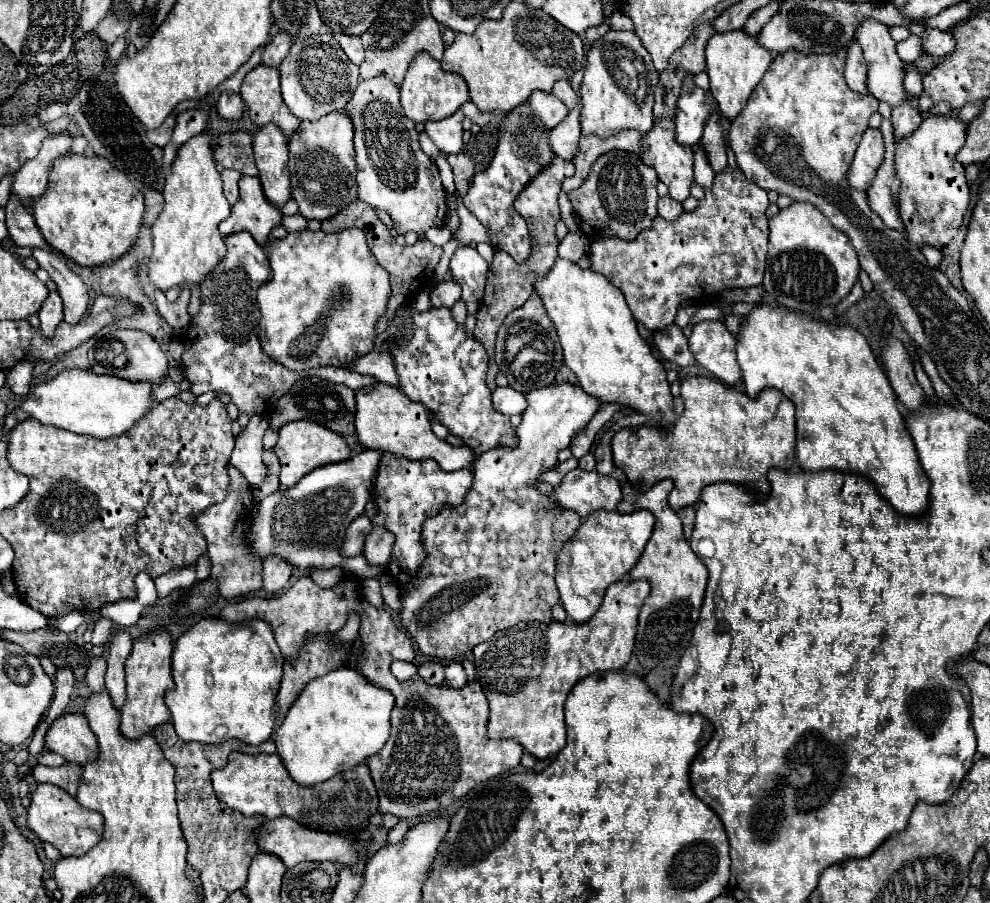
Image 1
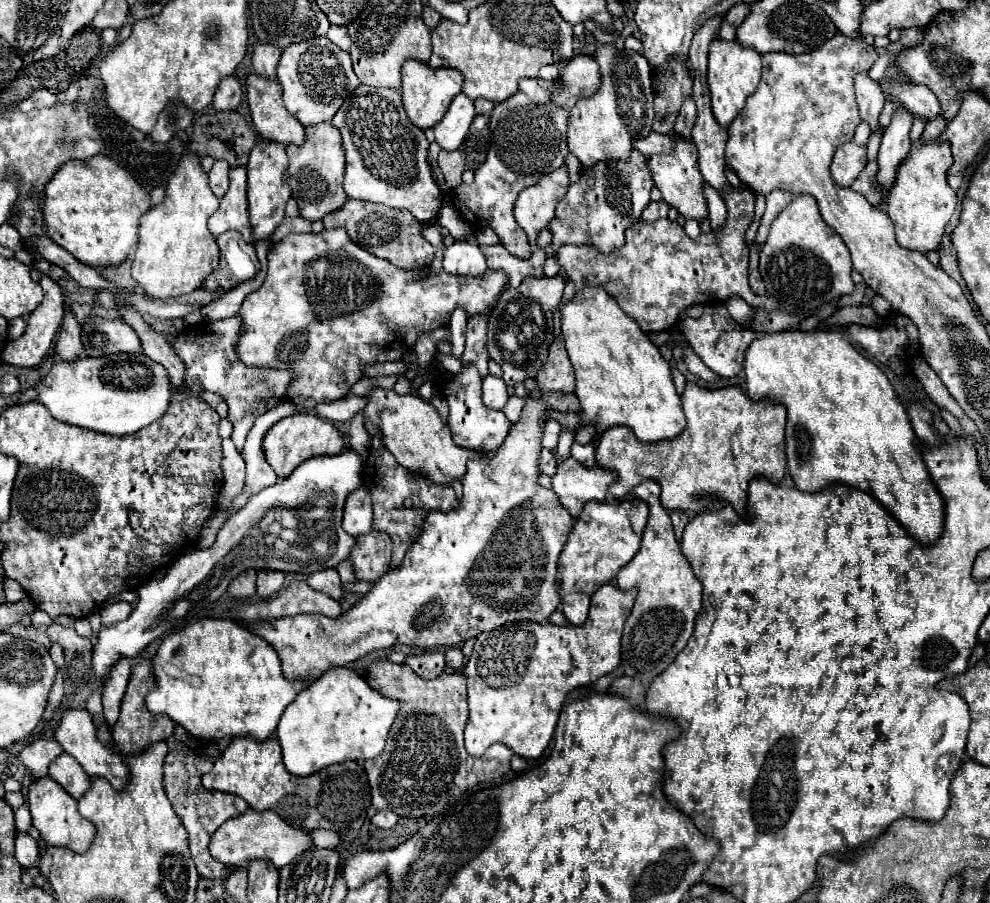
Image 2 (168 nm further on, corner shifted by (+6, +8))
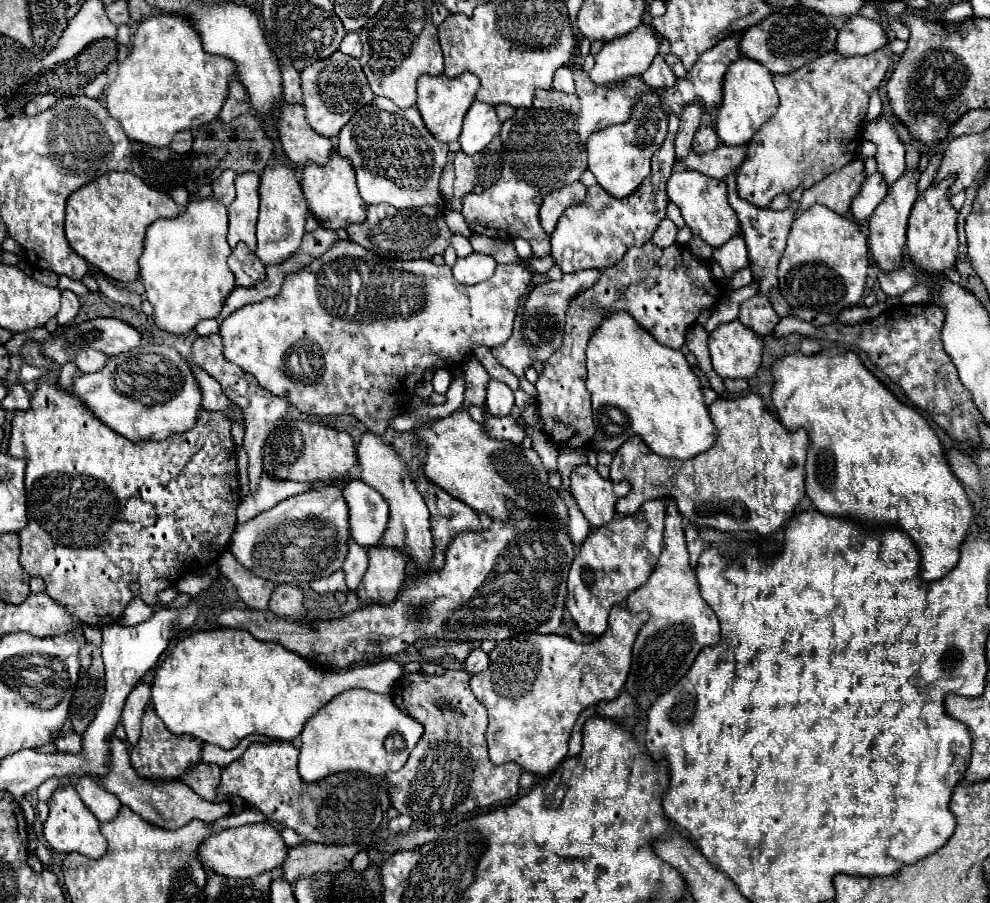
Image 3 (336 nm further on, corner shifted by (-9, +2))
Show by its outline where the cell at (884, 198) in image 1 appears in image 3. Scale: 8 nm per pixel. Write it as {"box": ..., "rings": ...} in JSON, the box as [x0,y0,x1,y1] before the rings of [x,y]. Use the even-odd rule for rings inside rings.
{"box":[850,172,888,222],"rings":[[[878,172],[866,176],[866,180],[864,180],[862,186],[860,186],[860,192],[854,196],[854,200],[852,200],[852,204],[850,204],[850,214],[852,214],[852,218],[854,218],[856,222],[868,220],[868,218],[874,214],[876,206],[884,200],[886,192],[888,192],[888,186],[886,186],[884,178],[882,178]]]}

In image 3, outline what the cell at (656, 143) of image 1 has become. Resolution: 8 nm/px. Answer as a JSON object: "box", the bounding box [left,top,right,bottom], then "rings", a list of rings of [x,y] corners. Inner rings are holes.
{"box":[666,170,742,248],"rings":[[[684,170],[684,172],[676,172],[670,176],[666,190],[668,190],[670,202],[674,202],[680,208],[682,218],[686,226],[692,230],[692,234],[702,238],[712,248],[720,248],[720,244],[742,234],[740,220],[736,218],[736,212],[728,204],[728,192],[726,192],[724,180],[708,178],[694,170]]]}

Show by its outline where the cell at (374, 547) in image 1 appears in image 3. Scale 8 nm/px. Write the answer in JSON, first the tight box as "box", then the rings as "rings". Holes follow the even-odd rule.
{"box":[356,546,406,606],"rings":[[[376,546],[368,550],[370,566],[364,574],[356,596],[360,606],[390,606],[400,590],[400,584],[406,576],[406,560],[398,550]]]}

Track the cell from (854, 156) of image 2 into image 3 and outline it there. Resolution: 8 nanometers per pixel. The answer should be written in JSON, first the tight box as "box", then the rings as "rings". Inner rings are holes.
{"box":[800,158,866,216],"rings":[[[854,158],[842,170],[832,172],[830,176],[816,182],[812,188],[804,190],[804,194],[800,198],[800,212],[808,210],[814,202],[818,202],[818,204],[824,204],[830,210],[846,216],[846,212],[850,210],[850,202],[856,196],[856,192],[860,190],[864,178],[866,178],[866,172],[864,172],[862,160]]]}

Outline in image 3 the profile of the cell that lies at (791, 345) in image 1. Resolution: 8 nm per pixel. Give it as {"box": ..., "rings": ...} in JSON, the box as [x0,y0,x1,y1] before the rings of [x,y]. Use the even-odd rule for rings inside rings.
{"box":[772,350,974,580],"rings":[[[828,350],[814,356],[788,354],[774,362],[772,402],[788,432],[804,428],[808,432],[806,494],[824,516],[850,518],[866,528],[898,526],[916,544],[922,560],[922,580],[940,580],[960,560],[960,546],[974,522],[974,506],[962,482],[952,474],[944,448],[924,416],[900,404],[882,382],[878,382],[850,350]]]}

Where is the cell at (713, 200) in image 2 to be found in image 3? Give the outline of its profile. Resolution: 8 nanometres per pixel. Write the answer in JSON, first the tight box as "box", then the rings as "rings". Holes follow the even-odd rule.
{"box":[714,236,748,280],"rings":[[[734,236],[732,240],[728,240],[724,246],[714,250],[714,260],[718,260],[718,264],[724,270],[724,278],[730,280],[734,276],[734,272],[742,270],[748,266],[748,252],[746,252],[746,244],[744,238]]]}

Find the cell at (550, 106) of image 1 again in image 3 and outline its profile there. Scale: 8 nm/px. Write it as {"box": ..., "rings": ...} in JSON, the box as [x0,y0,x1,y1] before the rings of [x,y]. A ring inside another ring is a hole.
{"box":[590,24,660,86],"rings":[[[640,24],[636,30],[632,30],[628,36],[620,36],[614,38],[610,42],[604,44],[604,48],[600,50],[600,54],[596,56],[596,64],[590,72],[592,82],[606,86],[606,84],[614,84],[614,82],[624,82],[624,78],[632,76],[632,74],[642,74],[648,70],[648,66],[652,64],[652,60],[656,58],[660,48],[660,34],[654,30],[654,26],[650,24]]]}

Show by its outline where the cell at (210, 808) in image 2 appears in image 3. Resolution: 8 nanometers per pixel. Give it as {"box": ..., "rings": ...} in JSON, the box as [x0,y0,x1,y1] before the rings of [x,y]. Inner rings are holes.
{"box":[182,764,222,802],"rings":[[[200,764],[198,768],[188,770],[188,774],[182,776],[182,782],[186,786],[190,786],[194,792],[198,792],[202,798],[212,800],[212,802],[220,802],[222,796],[216,792],[220,772],[222,772],[222,768],[216,764]]]}

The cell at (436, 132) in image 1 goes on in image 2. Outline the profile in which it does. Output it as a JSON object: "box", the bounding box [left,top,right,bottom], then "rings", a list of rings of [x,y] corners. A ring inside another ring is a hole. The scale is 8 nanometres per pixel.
{"box":[433,94,475,150],"rings":[[[465,94],[455,96],[447,110],[447,116],[443,116],[443,120],[437,122],[437,126],[433,126],[435,142],[443,150],[457,150],[465,140],[473,118],[475,118],[473,100],[467,98]]]}

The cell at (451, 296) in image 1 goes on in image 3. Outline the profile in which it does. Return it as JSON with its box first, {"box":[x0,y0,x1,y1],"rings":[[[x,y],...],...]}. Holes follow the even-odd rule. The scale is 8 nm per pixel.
{"box":[220,240,530,434],"rings":[[[340,240],[320,260],[312,262],[302,272],[290,274],[284,280],[280,294],[276,294],[274,298],[256,302],[256,304],[240,306],[240,310],[236,310],[228,318],[224,318],[222,324],[220,324],[220,336],[222,336],[222,344],[224,344],[222,354],[228,362],[232,362],[232,364],[240,366],[242,370],[246,370],[248,374],[252,374],[262,388],[270,390],[274,396],[286,398],[300,412],[316,414],[316,416],[352,414],[358,420],[362,420],[370,432],[384,434],[386,428],[388,428],[388,420],[396,418],[400,414],[400,408],[406,402],[410,402],[410,398],[416,390],[416,384],[422,380],[422,374],[426,370],[452,368],[452,366],[460,364],[468,354],[472,354],[472,350],[476,346],[494,348],[494,346],[504,344],[506,338],[510,338],[512,324],[514,324],[514,318],[516,318],[516,302],[522,298],[528,284],[530,284],[530,272],[520,264],[498,264],[492,278],[468,288],[468,286],[454,280],[452,270],[448,266],[436,266],[434,262],[424,260],[424,258],[422,260],[406,260],[406,262],[386,260],[386,258],[380,258],[380,256],[372,254],[370,250],[366,250],[366,248],[362,248],[354,242]]]}

